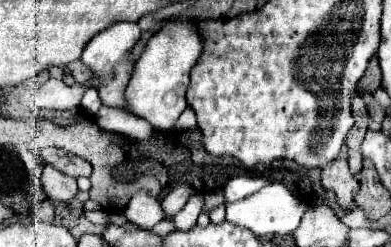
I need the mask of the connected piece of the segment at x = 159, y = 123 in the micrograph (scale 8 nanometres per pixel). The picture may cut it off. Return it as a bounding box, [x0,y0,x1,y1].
[126,22,204,130]

